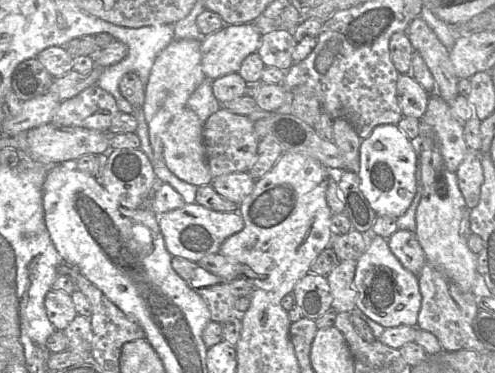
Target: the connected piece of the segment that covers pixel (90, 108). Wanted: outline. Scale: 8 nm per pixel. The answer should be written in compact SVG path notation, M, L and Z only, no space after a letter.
M94 84L76 96L61 101L50 123L109 132L111 123L119 112L115 98Z

